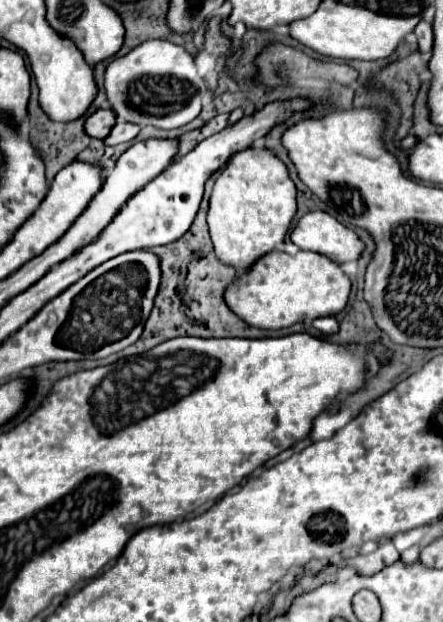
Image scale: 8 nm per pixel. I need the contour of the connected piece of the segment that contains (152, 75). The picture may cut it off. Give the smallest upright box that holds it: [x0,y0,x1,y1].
[105,40,207,130]

